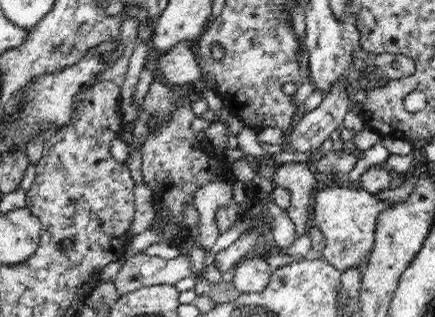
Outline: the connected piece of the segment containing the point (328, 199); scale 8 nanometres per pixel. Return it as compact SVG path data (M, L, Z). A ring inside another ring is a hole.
M327 182L324 189L316 190L313 197L311 213L314 213L316 226L325 237L320 257L342 271L358 267L363 269L373 246L376 220L378 214L387 206L386 200L358 187L352 189L331 182Z

